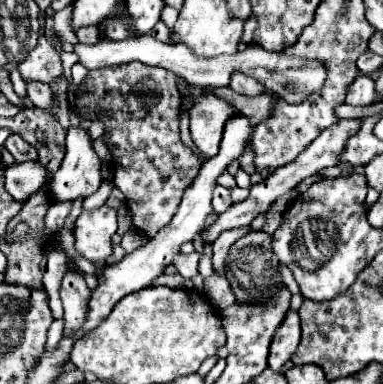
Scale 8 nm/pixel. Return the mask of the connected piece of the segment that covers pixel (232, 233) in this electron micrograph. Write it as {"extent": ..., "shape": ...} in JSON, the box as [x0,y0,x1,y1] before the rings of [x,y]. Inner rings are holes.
{"extent":[212,226,252,274],"shape":[[[242,226],[242,228],[236,228],[236,230],[226,230],[226,232],[222,232],[222,234],[214,240],[214,244],[212,244],[212,246],[214,246],[212,266],[214,266],[214,270],[216,270],[216,272],[224,274],[222,262],[224,262],[224,258],[226,258],[226,254],[228,254],[230,246],[232,246],[236,240],[240,240],[242,236],[250,234],[250,232],[252,232],[252,228],[250,228],[250,226]]]}

